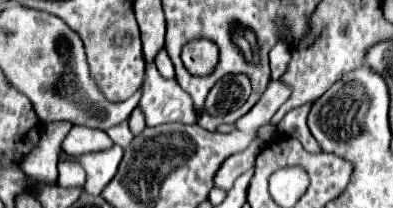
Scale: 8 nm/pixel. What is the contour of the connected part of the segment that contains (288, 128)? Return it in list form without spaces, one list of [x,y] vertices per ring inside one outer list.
[[[306,103],[306,107],[296,107],[296,111],[288,111],[280,123],[282,131],[286,135],[296,135],[302,143],[302,147],[306,147],[306,151],[310,153],[322,153],[320,145],[316,143],[316,139],[312,137],[308,125],[306,125],[306,115],[310,111],[310,103]]]

